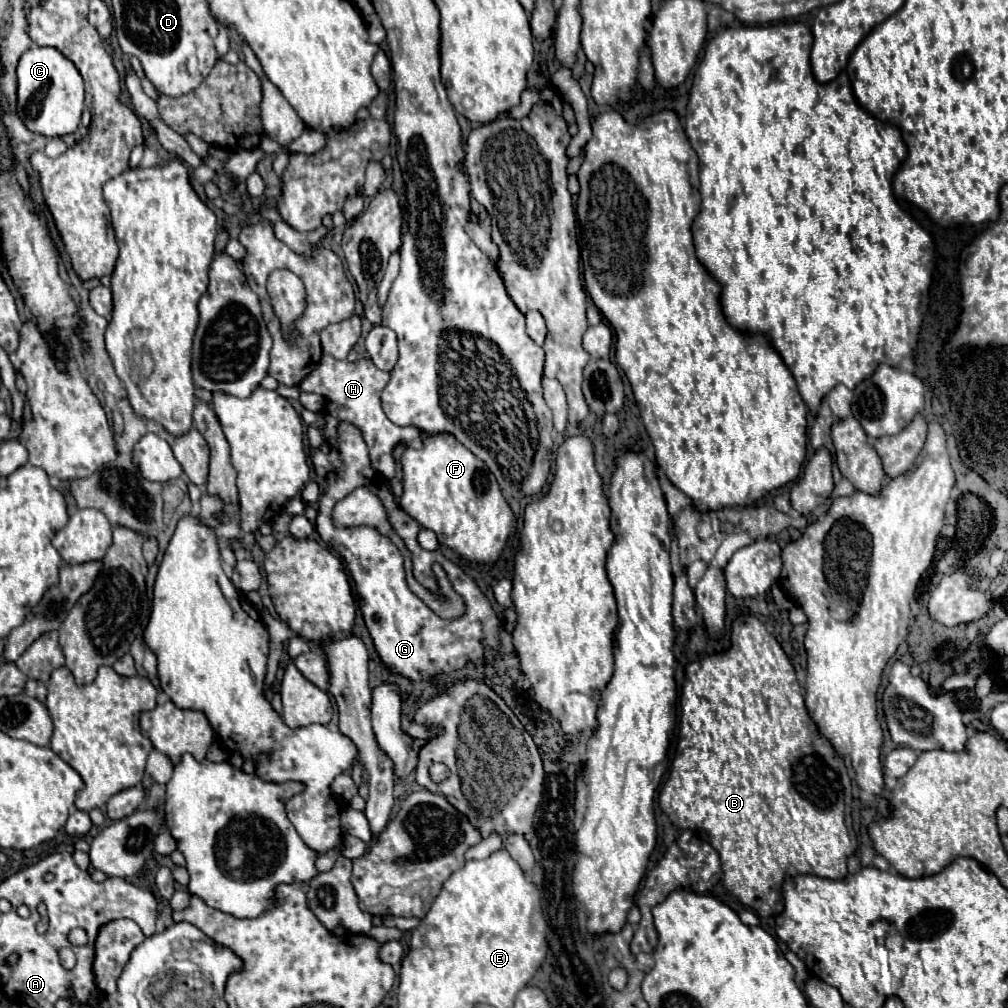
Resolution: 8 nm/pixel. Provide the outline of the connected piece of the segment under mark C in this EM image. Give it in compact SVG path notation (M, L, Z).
M33 45L19 59L17 79L19 115L29 131L47 137L61 137L73 133L79 127L81 113L85 109L85 83L77 67L59 49Z

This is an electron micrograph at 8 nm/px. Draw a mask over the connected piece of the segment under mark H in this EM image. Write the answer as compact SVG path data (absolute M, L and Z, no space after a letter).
M323 355L317 369L313 369L299 385L301 391L319 393L325 397L325 411L337 419L347 419L357 425L363 433L363 439L369 447L371 465L375 471L383 473L387 479L395 477L395 459L393 449L397 443L405 443L411 447L421 447L419 429L417 427L397 427L387 419L381 409L381 391L389 381L389 373L377 369L371 359L359 359L355 363L333 359L331 355Z

